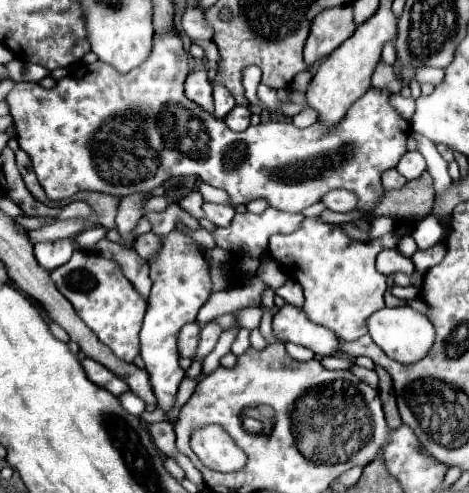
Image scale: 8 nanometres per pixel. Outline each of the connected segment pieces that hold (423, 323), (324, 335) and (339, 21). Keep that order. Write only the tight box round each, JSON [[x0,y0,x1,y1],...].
[[368,305,434,363],[272,303,344,357],[304,7,356,67]]

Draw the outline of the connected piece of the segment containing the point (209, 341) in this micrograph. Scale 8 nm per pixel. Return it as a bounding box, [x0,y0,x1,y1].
[192,323,222,361]

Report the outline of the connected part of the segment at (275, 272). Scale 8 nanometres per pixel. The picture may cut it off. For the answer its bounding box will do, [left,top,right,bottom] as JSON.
[258,259,288,289]

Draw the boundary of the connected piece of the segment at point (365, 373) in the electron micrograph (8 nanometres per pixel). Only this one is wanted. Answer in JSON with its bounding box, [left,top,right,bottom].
[350,365,378,387]

